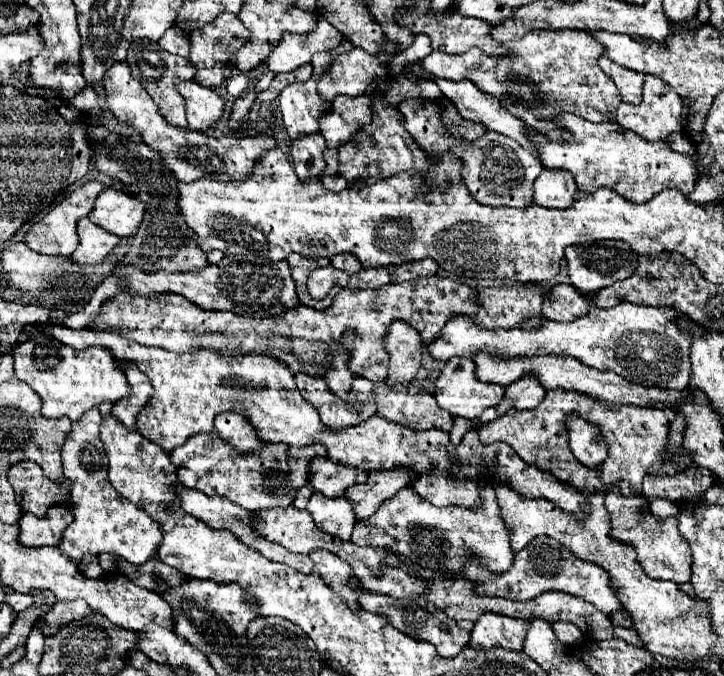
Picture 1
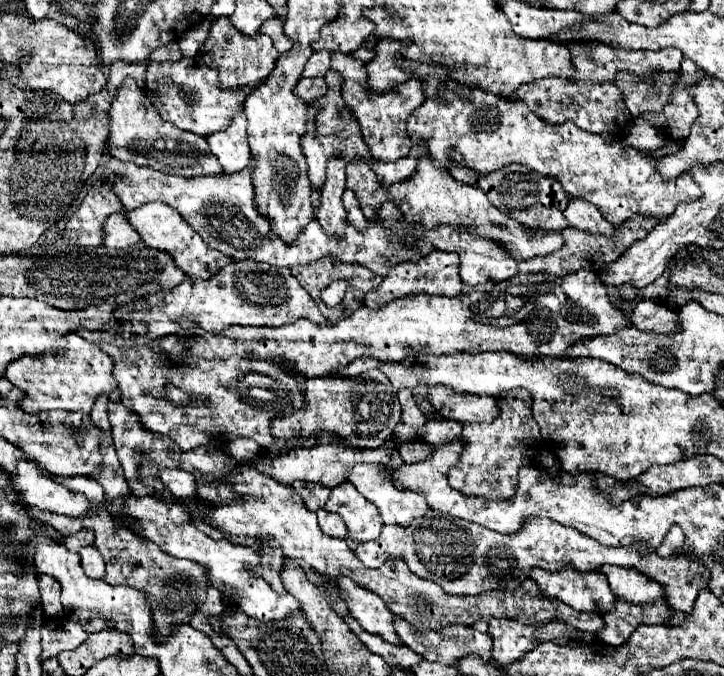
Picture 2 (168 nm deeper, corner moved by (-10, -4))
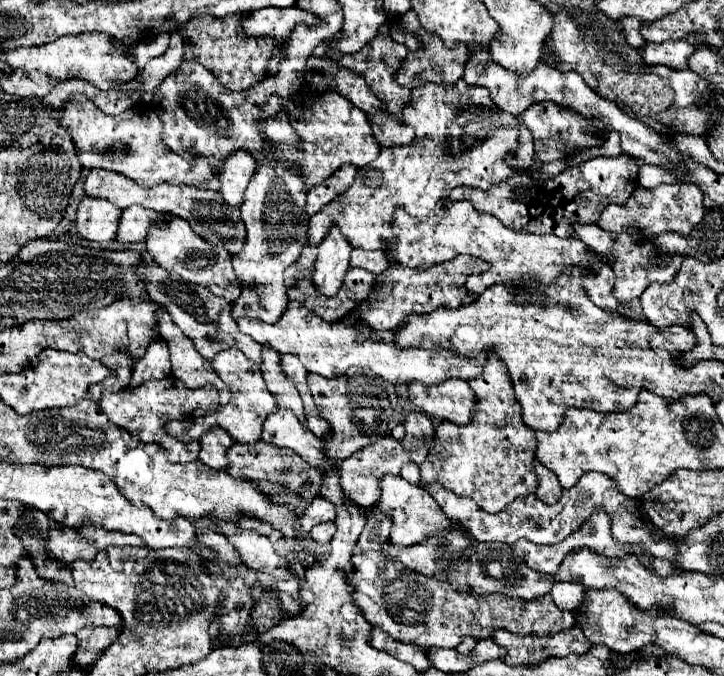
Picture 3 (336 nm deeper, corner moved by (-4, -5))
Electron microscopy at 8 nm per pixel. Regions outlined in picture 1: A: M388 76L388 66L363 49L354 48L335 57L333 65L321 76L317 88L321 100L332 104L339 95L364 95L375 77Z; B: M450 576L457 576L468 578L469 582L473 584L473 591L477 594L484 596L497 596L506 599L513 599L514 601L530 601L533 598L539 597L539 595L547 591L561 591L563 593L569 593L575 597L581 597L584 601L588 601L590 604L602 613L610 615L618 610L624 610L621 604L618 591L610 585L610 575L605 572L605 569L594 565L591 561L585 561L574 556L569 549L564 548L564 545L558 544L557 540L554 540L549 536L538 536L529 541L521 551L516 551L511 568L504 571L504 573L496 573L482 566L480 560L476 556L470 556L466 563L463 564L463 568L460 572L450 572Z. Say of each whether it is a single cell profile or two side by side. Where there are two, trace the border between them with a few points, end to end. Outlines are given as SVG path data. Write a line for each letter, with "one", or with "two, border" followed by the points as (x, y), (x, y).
A: one
B: one

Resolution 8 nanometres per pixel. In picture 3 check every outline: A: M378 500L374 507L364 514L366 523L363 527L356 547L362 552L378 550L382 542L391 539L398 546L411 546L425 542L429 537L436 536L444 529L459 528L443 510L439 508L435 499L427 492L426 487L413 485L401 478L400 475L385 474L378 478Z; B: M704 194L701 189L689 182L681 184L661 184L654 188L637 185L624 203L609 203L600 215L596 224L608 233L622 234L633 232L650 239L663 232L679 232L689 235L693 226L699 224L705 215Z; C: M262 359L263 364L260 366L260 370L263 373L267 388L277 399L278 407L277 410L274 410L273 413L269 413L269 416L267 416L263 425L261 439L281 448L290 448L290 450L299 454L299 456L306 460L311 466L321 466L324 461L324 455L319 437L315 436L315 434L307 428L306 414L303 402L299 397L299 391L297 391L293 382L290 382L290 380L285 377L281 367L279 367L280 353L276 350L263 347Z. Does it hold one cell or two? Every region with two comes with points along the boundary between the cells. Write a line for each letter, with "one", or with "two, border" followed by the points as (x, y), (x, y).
A: two, border (374, 507), (379, 507), (390, 518), (389, 538)
B: one
C: one

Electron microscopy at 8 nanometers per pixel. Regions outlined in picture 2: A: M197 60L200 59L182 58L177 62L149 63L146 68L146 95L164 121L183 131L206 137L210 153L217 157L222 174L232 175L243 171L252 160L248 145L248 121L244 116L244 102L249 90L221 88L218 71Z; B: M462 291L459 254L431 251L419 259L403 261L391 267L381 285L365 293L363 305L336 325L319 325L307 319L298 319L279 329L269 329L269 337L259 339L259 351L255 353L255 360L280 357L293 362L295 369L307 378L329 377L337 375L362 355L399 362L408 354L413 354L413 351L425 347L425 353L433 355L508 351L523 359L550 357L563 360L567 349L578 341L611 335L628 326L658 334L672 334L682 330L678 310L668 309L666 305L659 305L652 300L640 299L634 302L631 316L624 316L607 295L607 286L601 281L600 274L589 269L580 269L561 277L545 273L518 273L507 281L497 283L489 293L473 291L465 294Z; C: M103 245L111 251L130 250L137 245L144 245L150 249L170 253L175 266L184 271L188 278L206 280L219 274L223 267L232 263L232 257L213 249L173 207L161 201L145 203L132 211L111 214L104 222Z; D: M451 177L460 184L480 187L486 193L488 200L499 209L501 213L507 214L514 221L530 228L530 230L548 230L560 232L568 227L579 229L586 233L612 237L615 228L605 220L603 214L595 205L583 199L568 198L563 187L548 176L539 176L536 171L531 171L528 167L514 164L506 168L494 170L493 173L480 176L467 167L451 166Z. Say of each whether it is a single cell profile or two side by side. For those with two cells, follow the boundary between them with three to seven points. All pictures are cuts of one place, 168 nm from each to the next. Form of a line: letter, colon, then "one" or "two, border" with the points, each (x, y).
A: two, border (243, 110), (239, 109), (231, 117), (231, 122), (225, 129), (212, 132), (206, 137)
B: two, border (461, 293), (455, 296), (418, 293), (388, 301), (379, 308), (363, 305)
C: two, border (125, 211), (125, 218), (139, 234), (141, 244)
D: two, border (570, 198), (562, 211), (564, 218), (570, 226)

